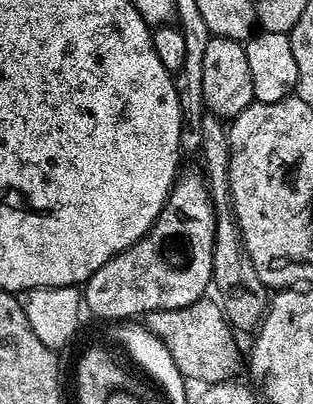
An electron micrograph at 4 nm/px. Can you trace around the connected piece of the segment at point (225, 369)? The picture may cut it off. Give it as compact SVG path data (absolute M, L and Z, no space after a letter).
M203 299L192 303L188 307L180 307L179 309L161 309L160 311L152 311L145 314L144 324L148 331L156 335L168 352L172 355L172 360L176 363L176 367L181 371L182 376L187 382L202 381L203 386L216 385L219 383L229 382L238 373L238 368L243 368L244 353L238 350L238 341L235 330L231 328L230 323L226 320L223 313L223 306L216 300Z

